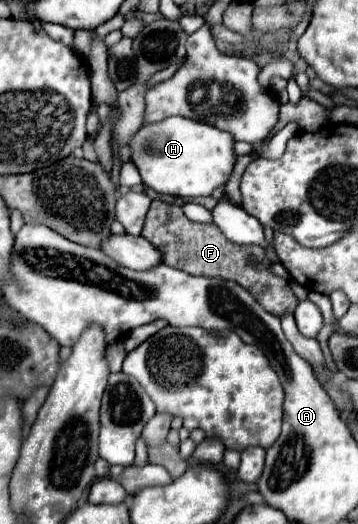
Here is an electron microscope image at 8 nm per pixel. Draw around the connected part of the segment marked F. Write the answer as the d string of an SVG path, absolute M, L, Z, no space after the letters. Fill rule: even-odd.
M152 201L150 211L146 215L146 223L142 229L142 237L146 237L154 247L158 247L164 253L164 263L176 269L182 269L192 275L204 275L204 277L220 277L220 279L232 279L248 289L248 293L272 315L280 317L282 313L292 313L298 305L296 295L292 293L288 281L284 277L272 275L268 271L268 259L262 251L262 247L256 245L236 245L230 243L216 225L204 225L190 221L180 205L166 203L166 201ZM248 257L254 257L258 265L250 265Z

